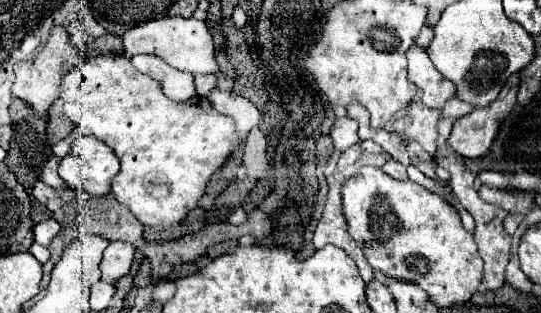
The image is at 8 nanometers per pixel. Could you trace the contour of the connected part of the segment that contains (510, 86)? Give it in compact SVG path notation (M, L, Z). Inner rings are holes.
M519 74L507 80L499 96L489 106L475 108L471 114L457 118L447 144L463 158L483 156L489 150L501 120L515 106L517 90L519 90Z

